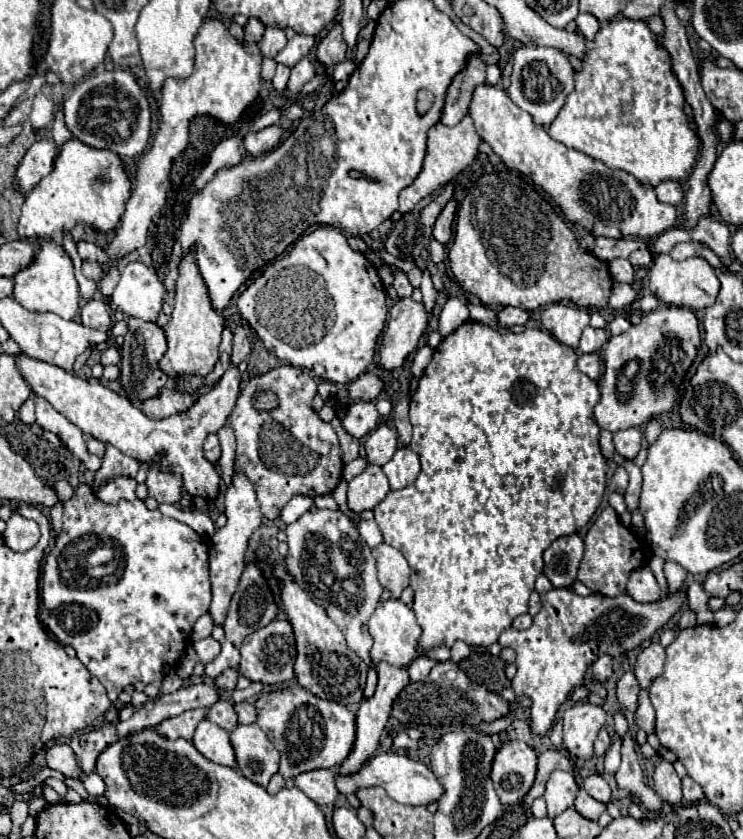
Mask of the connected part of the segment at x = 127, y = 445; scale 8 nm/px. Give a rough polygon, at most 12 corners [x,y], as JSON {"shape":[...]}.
{"shape":[[24,354],[32,392],[82,432],[216,500],[202,446],[234,408],[230,366],[188,410],[154,420],[126,396]]}

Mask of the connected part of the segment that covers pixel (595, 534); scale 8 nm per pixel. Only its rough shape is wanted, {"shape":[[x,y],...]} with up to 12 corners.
{"shape":[[606,506],[584,538],[576,578],[602,596],[626,592],[654,554]]}

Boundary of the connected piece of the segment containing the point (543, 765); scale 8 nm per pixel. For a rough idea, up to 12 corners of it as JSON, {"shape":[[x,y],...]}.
{"shape":[[546,750],[538,756],[536,782],[526,804],[544,794],[554,770],[572,772],[572,758],[562,750]]}

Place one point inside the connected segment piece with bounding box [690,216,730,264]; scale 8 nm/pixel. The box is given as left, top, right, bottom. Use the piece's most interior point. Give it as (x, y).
(709, 231)

